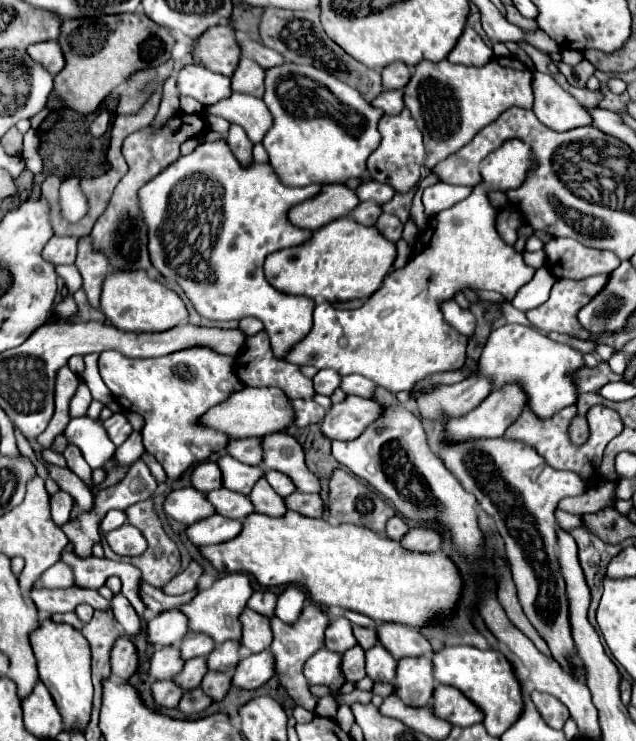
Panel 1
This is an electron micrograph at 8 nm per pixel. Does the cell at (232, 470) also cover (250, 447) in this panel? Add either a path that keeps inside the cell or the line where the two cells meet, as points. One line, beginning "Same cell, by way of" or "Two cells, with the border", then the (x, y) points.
Two cells, with the border (226, 455), (232, 456), (233, 458), (235, 458), (235, 460), (243, 462), (243, 464), (248, 464), (256, 467), (261, 466)

